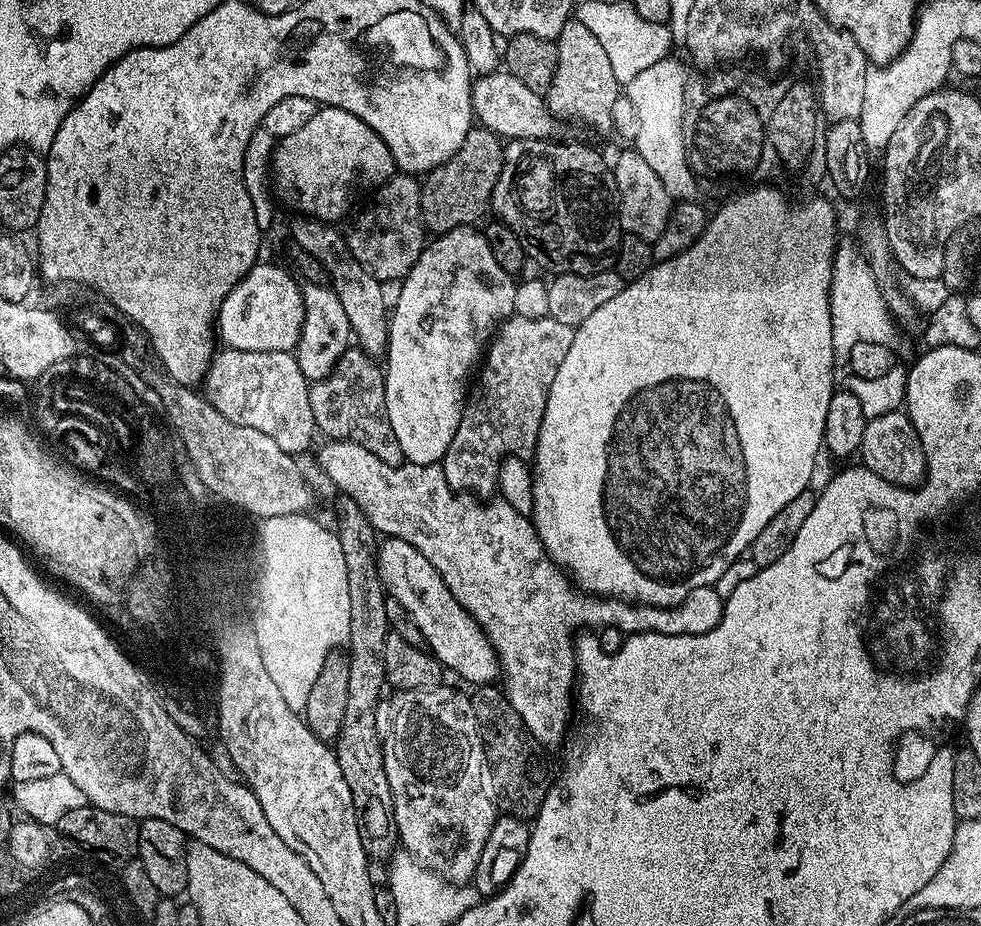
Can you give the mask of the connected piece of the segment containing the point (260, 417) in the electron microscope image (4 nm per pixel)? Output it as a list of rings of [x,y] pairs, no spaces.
[[[224,348],[213,355],[202,381],[202,395],[210,400],[218,414],[228,416],[238,426],[268,432],[282,450],[301,454],[318,436],[314,412],[310,410],[310,382],[298,370],[292,352],[259,352]]]

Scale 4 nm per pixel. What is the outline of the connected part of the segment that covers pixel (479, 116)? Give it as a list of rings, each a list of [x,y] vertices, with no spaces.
[[[497,70],[472,81],[472,115],[483,127],[508,140],[547,140],[558,127],[545,97],[530,90],[507,70]]]

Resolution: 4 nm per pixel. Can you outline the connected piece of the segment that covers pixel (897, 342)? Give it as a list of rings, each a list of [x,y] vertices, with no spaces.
[[[841,239],[837,243],[835,265],[832,268],[831,329],[837,365],[847,363],[850,351],[854,350],[859,342],[886,345],[896,349],[899,355],[910,353],[912,348],[909,342],[898,334],[897,321],[890,312],[883,287],[879,286],[879,277],[873,273],[871,261],[864,255],[857,241],[852,240]]]

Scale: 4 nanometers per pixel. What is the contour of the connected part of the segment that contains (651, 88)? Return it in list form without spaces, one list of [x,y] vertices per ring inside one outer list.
[[[669,56],[642,70],[624,88],[627,100],[629,98],[634,106],[638,122],[635,151],[642,154],[642,158],[653,167],[668,196],[676,202],[695,199],[698,196],[697,188],[700,187],[685,156],[683,114],[687,75],[687,68],[674,56]]]

